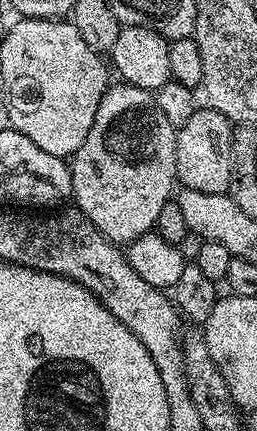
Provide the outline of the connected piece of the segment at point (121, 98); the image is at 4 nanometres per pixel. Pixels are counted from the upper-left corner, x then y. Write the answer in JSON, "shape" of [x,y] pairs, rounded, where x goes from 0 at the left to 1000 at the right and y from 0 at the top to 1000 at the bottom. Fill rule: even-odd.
{"shape":[[[471,188],[416,200],[374,253],[374,281],[327,318],[327,336],[268,371],[272,439],[300,487],[374,522],[409,555],[447,568],[498,568],[518,555],[580,545],[603,534],[623,485],[669,462],[685,443],[685,299],[654,290],[595,218],[510,193]]]}

